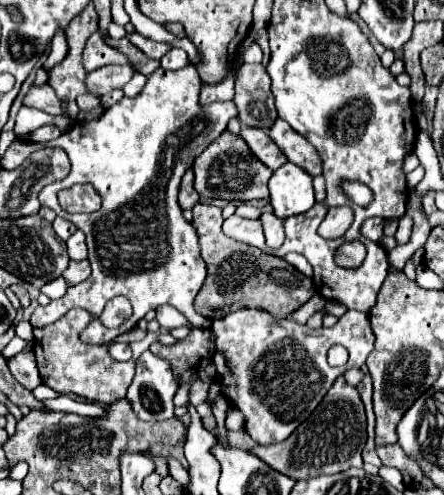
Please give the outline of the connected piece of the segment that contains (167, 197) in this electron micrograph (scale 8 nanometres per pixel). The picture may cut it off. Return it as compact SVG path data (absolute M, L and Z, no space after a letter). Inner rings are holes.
M187 65L179 71L163 71L161 67L147 79L147 85L137 97L123 97L117 105L105 109L105 113L89 121L85 125L73 123L73 127L63 133L61 137L49 141L51 147L63 147L71 159L71 173L59 181L51 183L39 193L41 205L51 207L59 217L71 221L87 235L87 249L89 249L89 263L91 263L91 277L85 279L79 285L73 285L67 289L67 293L61 299L51 301L47 307L37 307L31 315L33 327L45 327L55 323L59 317L63 317L73 307L83 307L95 317L101 315L107 301L111 301L117 295L123 295L133 305L133 315L119 327L119 329L107 329L101 321L89 323L89 327L81 333L81 341L92 345L102 345L111 342L113 337L131 331L139 319L145 317L147 311L157 309L159 305L173 305L179 309L189 325L195 328L210 328L212 321L203 317L193 309L193 299L207 279L207 267L201 257L197 232L189 221L185 221L181 207L177 203L177 191L183 173L193 163L193 159L205 151L213 139L217 139L225 127L227 121L237 115L237 109L233 101L227 103L213 103L209 107L199 107L199 89L201 79L197 75L197 69L193 65ZM75 183L93 183L97 191L103 195L103 207L95 213L67 213L61 209L57 201L57 193L61 189L73 187Z

